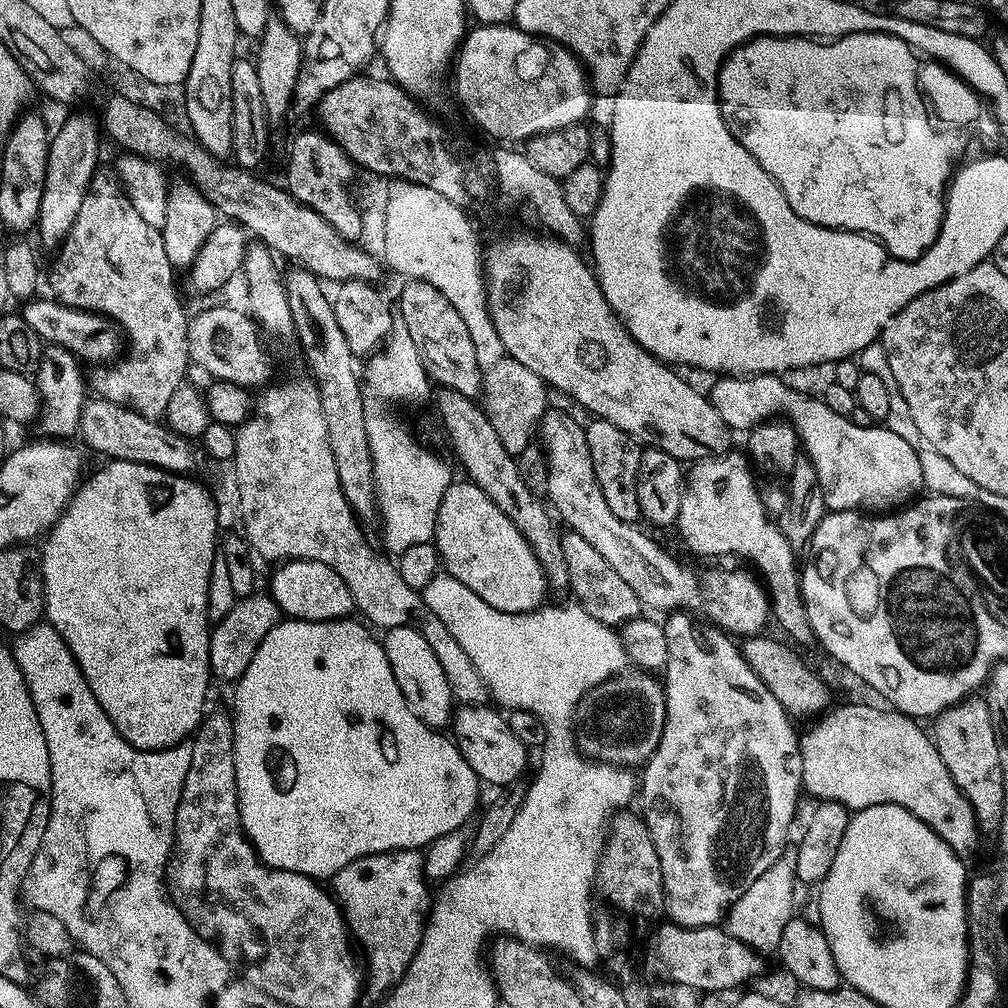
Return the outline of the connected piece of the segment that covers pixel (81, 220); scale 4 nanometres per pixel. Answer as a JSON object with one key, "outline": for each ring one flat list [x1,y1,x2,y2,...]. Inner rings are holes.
{"outline":[[97,179,82,202,74,226,58,249,60,257,52,266,50,296,70,308,107,316,126,334,132,353,110,369,97,369,93,391,103,399,132,408,144,418,160,422,167,417,176,392,187,381,191,363,190,320,176,290,177,273,170,258,166,258,163,231,150,226,134,210,121,185,112,180]]}

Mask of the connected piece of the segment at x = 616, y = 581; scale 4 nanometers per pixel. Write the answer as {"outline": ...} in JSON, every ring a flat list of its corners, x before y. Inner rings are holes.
{"outline":[[572,532,570,536,570,563,571,595,576,595,573,596,575,603,581,604,586,614,590,614,590,618,598,618,598,622,613,630,630,623,631,620,641,619,642,605,638,594,630,590,630,585,615,572,614,566,610,566,610,562,606,562,606,558,602,558,602,554,598,554,598,550,594,550,594,546,590,546,590,542,586,542,586,538,582,538,582,534,577,532]]}

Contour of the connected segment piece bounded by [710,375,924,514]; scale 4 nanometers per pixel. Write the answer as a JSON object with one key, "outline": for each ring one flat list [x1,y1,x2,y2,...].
{"outline":[[779,375,720,378,710,391,710,399,718,414,722,414,722,422,736,434,747,433,777,418,791,424,818,472,825,502,832,512,888,514,911,505,921,495,922,462,918,462,910,442,898,438,887,426,854,426,849,418,834,414,823,399,803,396,784,380,787,379]]}

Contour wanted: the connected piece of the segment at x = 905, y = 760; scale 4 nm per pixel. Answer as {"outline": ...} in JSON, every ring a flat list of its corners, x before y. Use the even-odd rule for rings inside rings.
{"outline":[[848,704,845,708,838,708,839,707,819,717,819,719,813,723,816,725,814,725,808,733,805,731,800,737,800,754,802,770,804,771,802,788,807,795,809,792,810,795,817,796,817,801,827,802,829,804,840,804,843,808,847,808,853,813,865,812,867,808,873,808,874,806,896,804,900,808,910,810,910,814,914,814,922,822,926,822,926,826,930,826,930,830,934,830,938,834,938,838,942,838,942,842,946,842,946,846,950,846,956,853,968,852,971,848,979,846,982,829,976,819,976,811,972,809,968,799,958,790,954,778,950,778,950,774,946,770,946,762,942,762,942,754,938,754,933,737,929,735,929,733,927,736,927,734,916,725,919,723,917,723,913,717,905,716,904,713,899,710,887,710,888,712,883,712,880,708,867,708,864,704]]}

